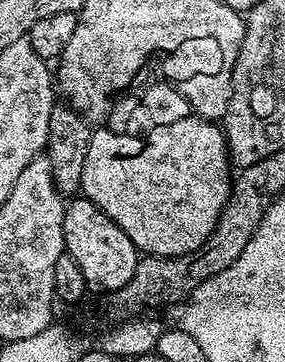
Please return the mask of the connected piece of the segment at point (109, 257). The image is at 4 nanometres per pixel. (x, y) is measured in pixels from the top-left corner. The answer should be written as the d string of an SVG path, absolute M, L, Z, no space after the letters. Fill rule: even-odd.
M76 197L64 208L64 250L67 255L74 257L78 269L82 269L82 277L86 277L89 288L96 287L101 293L122 289L134 277L134 269L138 262L138 252L135 245L106 217L98 205L94 205L89 199Z

